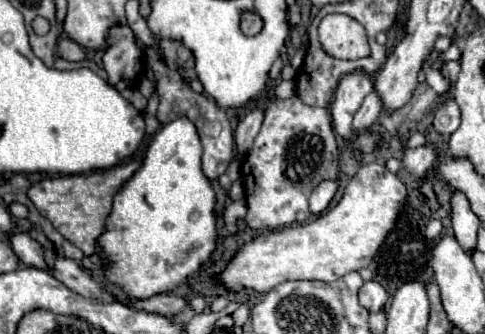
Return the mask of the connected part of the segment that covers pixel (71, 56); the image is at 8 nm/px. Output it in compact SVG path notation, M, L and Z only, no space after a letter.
M64 37L64 39L58 41L58 55L62 59L68 59L68 61L82 61L84 59L84 49L76 41Z

